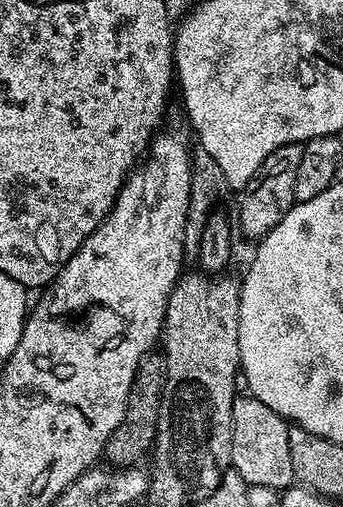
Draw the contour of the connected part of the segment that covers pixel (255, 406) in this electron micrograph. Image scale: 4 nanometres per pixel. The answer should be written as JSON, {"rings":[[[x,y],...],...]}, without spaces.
{"rings":[[[237,395],[232,404],[231,468],[242,475],[248,485],[283,491],[293,484],[294,467],[290,463],[290,425],[266,403],[251,395]]]}

